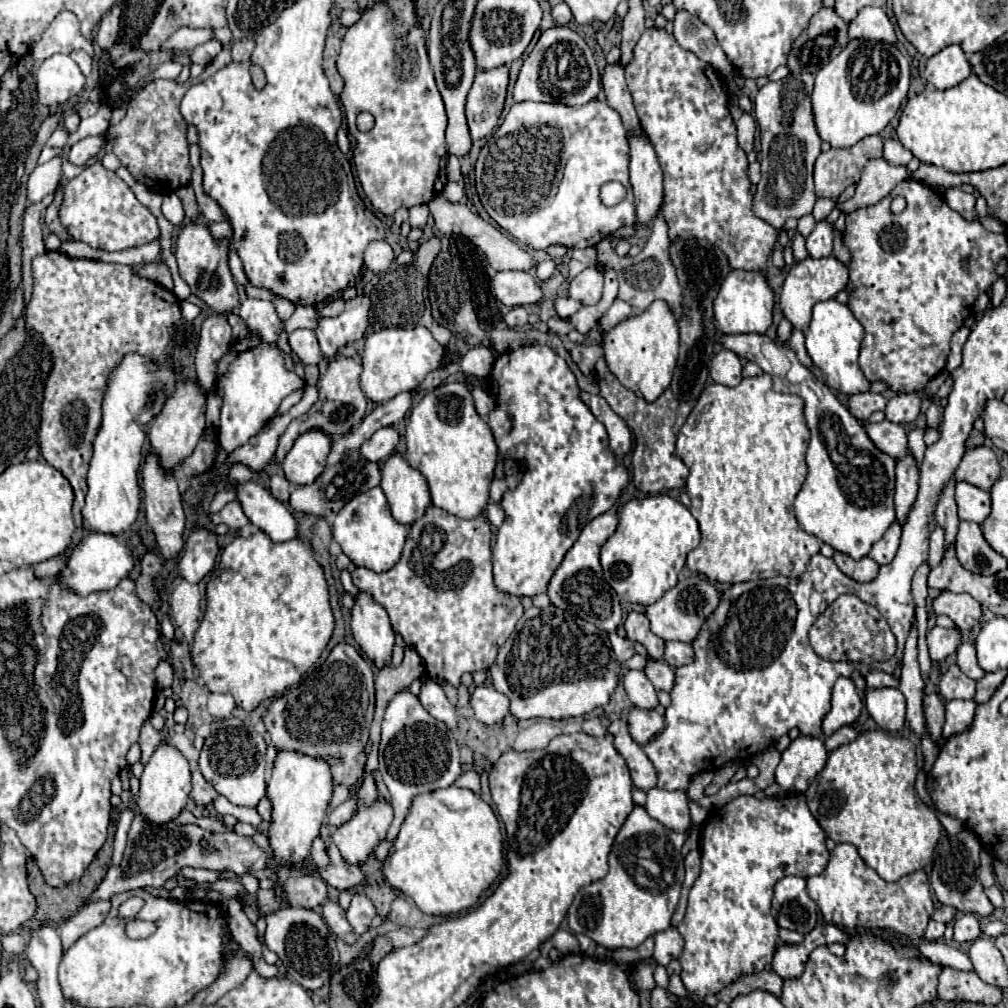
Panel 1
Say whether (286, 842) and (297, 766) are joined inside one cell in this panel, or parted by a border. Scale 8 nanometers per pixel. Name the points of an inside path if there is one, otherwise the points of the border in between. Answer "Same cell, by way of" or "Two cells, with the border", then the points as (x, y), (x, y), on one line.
Same cell, by way of (288, 842), (295, 791)

